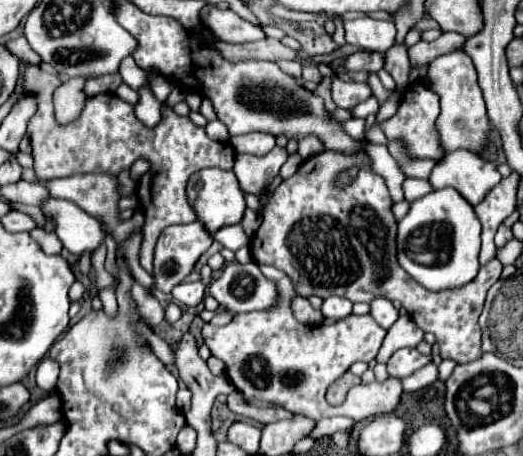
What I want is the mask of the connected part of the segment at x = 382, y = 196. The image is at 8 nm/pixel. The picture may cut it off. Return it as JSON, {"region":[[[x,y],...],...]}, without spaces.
{"region":[[[323,151],[319,155],[305,159],[291,179],[280,183],[263,209],[259,231],[255,233],[255,237],[251,239],[251,245],[249,245],[253,259],[259,265],[267,263],[267,265],[273,265],[273,267],[285,271],[291,277],[291,281],[301,297],[317,295],[317,297],[325,299],[331,295],[339,295],[339,297],[349,299],[351,303],[357,303],[357,301],[371,303],[375,297],[399,301],[409,311],[409,315],[415,317],[415,323],[419,325],[419,329],[429,331],[437,337],[441,359],[455,359],[457,363],[469,363],[471,359],[477,359],[483,353],[481,351],[481,327],[479,327],[477,319],[483,311],[483,303],[485,303],[489,287],[501,277],[503,265],[497,259],[491,259],[487,265],[481,267],[477,279],[473,279],[473,283],[467,283],[465,287],[459,287],[459,289],[435,293],[435,291],[427,291],[425,287],[421,287],[413,277],[409,277],[399,267],[397,243],[395,243],[397,221],[391,213],[393,201],[389,197],[385,181],[379,175],[373,175],[369,169],[361,167],[359,175],[351,181],[351,185],[337,187],[337,183],[335,183],[337,173],[341,173],[347,167],[357,165],[357,163],[359,163],[359,159],[349,159],[349,157],[337,155],[333,151]]]}

